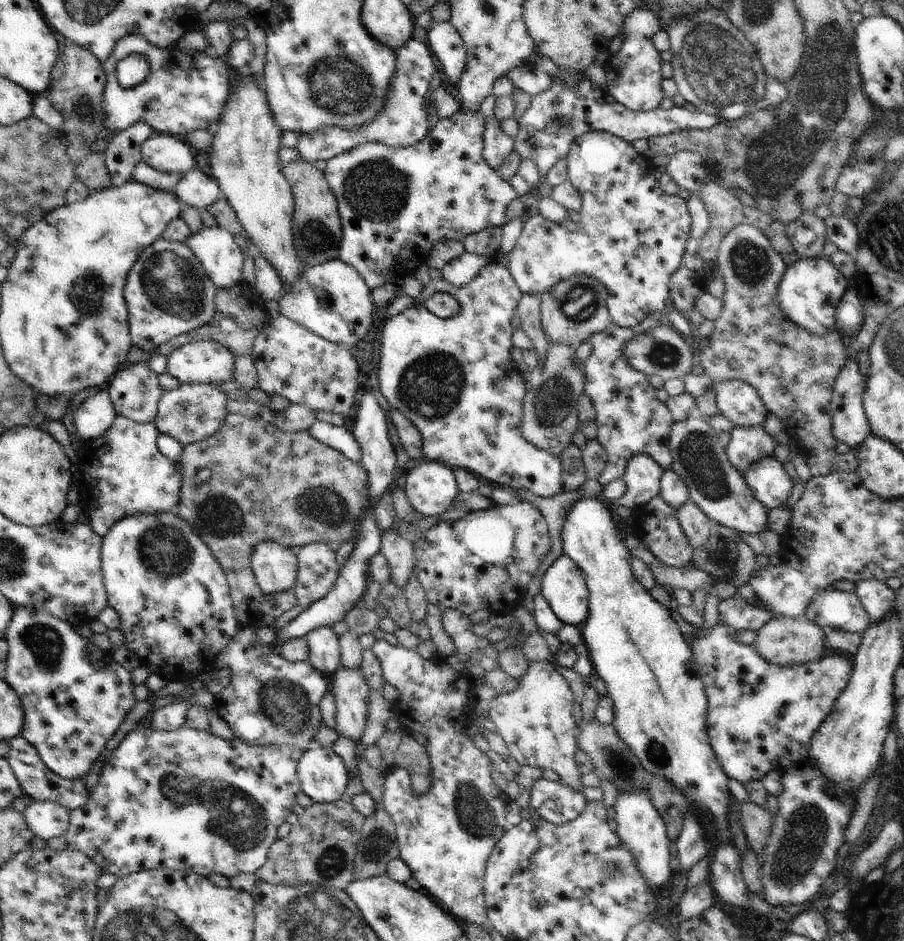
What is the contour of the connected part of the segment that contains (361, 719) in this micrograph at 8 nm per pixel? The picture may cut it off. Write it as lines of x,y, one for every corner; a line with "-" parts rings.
361,666
358,668
340,667
330,678
330,691
337,704
336,724
334,728
340,736
348,737
355,742
361,739
367,723
369,694
371,686
366,682

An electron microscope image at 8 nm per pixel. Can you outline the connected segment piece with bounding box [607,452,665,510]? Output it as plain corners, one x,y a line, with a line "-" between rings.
644,452
632,455
623,476
627,484
626,492
618,500
607,502
608,508
613,510
618,506
627,506
637,510
644,503
650,502
659,494
664,471
652,455

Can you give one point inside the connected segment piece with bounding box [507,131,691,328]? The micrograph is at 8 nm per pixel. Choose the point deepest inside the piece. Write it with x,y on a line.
632,236

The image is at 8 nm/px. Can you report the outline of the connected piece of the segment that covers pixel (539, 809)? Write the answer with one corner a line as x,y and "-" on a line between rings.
538,779
531,788
530,806
539,818
556,826
580,816
585,805
582,791
575,791
559,780

